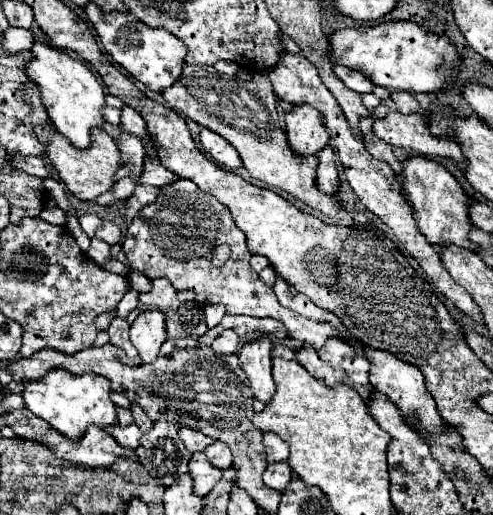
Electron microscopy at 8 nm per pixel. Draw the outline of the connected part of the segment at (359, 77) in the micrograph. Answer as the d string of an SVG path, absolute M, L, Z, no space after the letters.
M335 65L335 75L339 75L339 79L353 91L357 93L373 93L373 81L363 73L363 71L357 71L357 69L351 69L351 67L343 67L343 65Z

